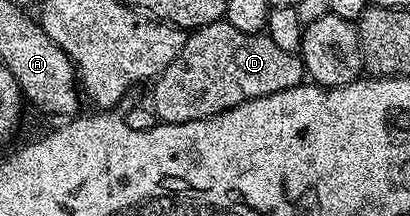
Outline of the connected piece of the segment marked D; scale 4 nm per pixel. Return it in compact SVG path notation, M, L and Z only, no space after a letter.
M222 20L197 27L186 37L175 60L154 81L151 105L160 123L189 123L227 111L247 99L298 86L304 78L298 53L284 51L266 34L240 32Z

